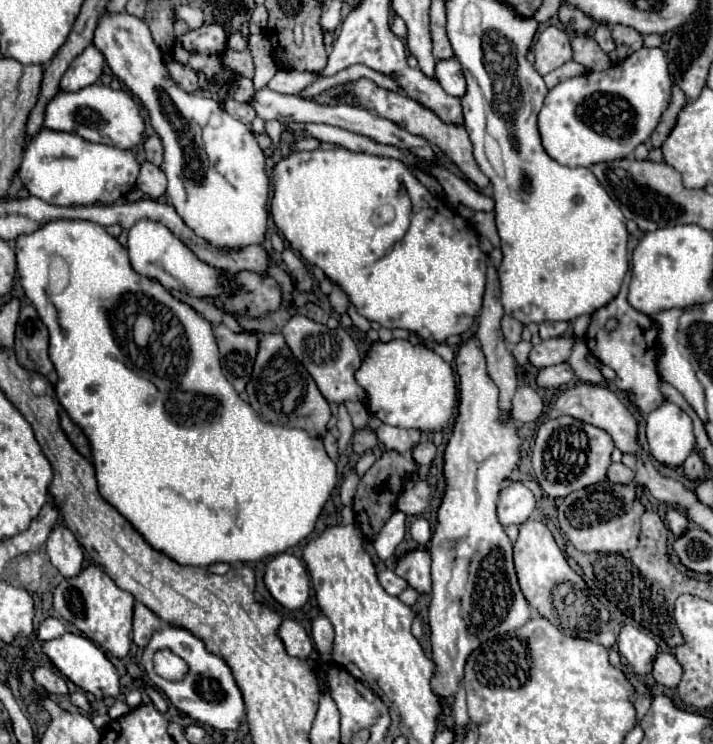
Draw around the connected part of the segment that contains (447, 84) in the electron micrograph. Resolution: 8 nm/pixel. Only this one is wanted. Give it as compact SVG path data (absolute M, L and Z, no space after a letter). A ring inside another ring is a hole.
M450 57L448 61L436 61L436 81L454 97L462 97L466 91L466 79L456 57Z

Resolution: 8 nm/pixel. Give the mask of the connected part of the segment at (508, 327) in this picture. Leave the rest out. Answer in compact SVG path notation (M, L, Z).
M504 315L504 317L502 317L502 331L504 331L506 341L518 343L522 329L524 329L524 325L522 325L520 321L516 321L512 315Z

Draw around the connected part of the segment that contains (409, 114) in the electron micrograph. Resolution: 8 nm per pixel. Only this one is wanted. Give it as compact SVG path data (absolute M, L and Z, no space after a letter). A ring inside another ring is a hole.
M360 79L356 85L354 85L354 105L362 105L362 107L368 107L368 109L376 109L376 113L380 117L386 117L390 121L394 121L396 125L404 127L406 131L414 133L414 135L420 135L424 139L428 139L430 143L434 143L444 155L450 157L450 161L460 169L464 171L464 175L480 189L488 187L490 181L488 177L480 171L480 167L476 165L476 159L472 155L472 143L468 139L468 131L464 129L464 125L448 125L446 121L440 121L440 117L436 117L436 113L432 113L432 109L424 109L424 105L420 105L418 101L412 101L410 97L404 97L400 93L392 93L392 91L384 91L380 89L376 83L368 81L368 79Z

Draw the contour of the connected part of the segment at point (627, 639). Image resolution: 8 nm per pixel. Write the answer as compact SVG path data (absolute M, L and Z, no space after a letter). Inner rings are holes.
M625 622L618 635L618 653L628 661L630 669L638 677L644 677L652 671L658 645L650 631L636 623Z

